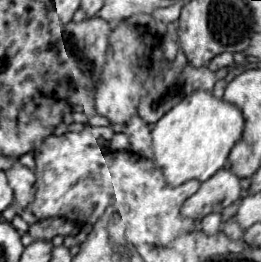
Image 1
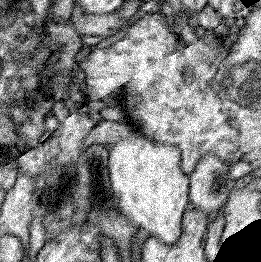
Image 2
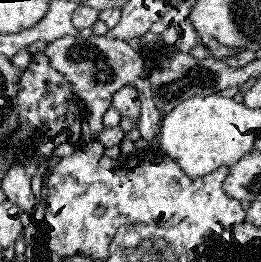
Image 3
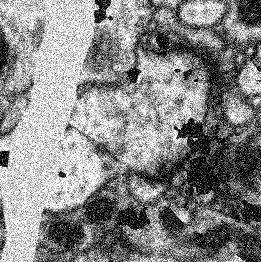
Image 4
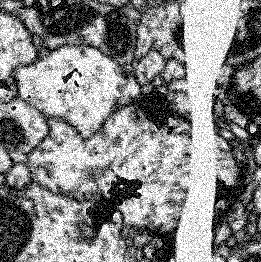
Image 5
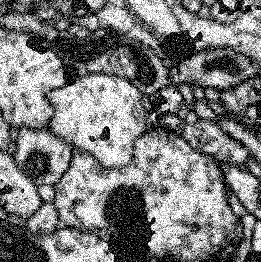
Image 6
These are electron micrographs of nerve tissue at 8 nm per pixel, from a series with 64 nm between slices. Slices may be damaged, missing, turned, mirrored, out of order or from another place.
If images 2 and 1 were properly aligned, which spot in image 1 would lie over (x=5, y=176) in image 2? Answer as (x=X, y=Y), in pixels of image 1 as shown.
(x=91, y=2)

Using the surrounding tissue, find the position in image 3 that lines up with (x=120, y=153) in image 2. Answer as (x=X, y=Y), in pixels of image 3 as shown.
(x=176, y=122)

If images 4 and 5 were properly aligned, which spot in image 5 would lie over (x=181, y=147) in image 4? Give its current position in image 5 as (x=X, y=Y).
(x=154, y=134)

